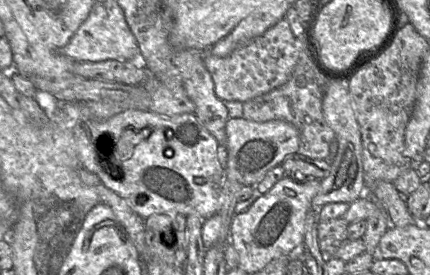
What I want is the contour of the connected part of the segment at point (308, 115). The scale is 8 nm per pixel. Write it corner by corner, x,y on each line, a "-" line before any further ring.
304,45
304,51
289,80
278,88
243,102
243,117
255,122
283,120
292,124
299,132
297,153
312,159
323,160
328,157
330,144
335,139
335,133
326,123
322,110
326,86
326,78
312,63

